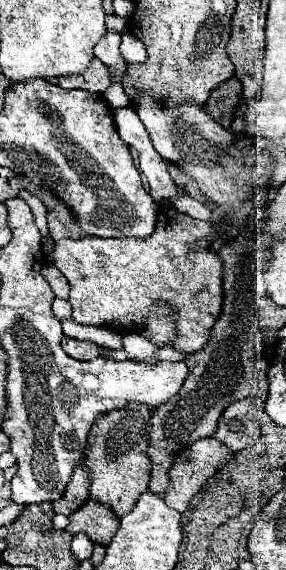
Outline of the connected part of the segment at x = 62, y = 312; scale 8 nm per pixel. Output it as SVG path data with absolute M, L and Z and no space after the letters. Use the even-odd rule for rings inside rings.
M54 298L52 312L54 312L54 316L58 316L60 320L64 320L64 318L70 318L70 316L72 316L70 302L68 302L68 300L60 300L60 298Z

